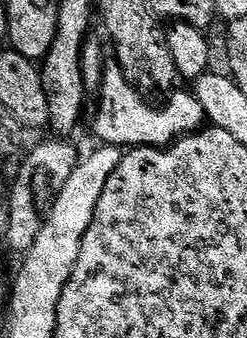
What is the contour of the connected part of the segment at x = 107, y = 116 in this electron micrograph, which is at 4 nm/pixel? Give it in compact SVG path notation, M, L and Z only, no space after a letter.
M119 67L105 68L104 81L98 90L100 102L96 105L96 118L92 121L97 142L121 147L167 147L172 142L205 128L206 118L202 111L202 103L198 103L195 92L173 92L173 97L164 106L151 105L140 98L139 91L124 77L127 77L125 70Z

